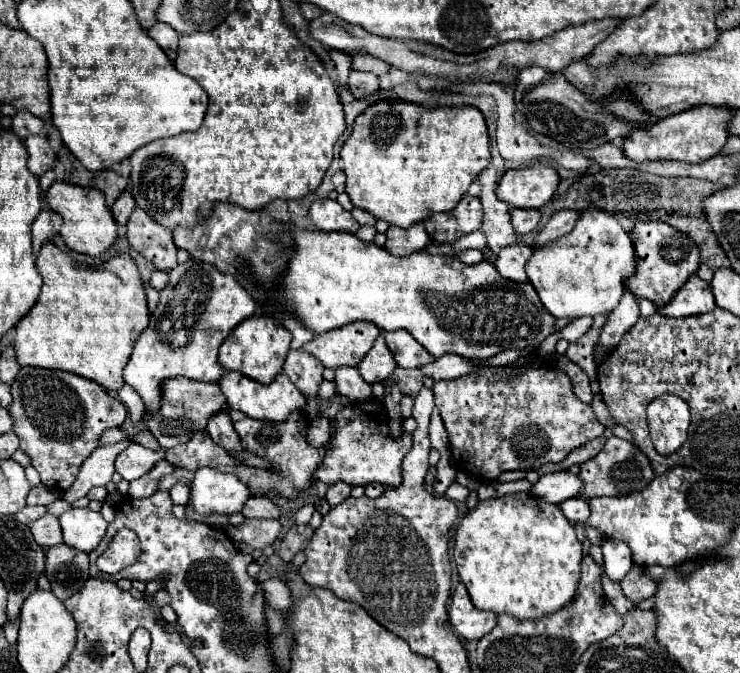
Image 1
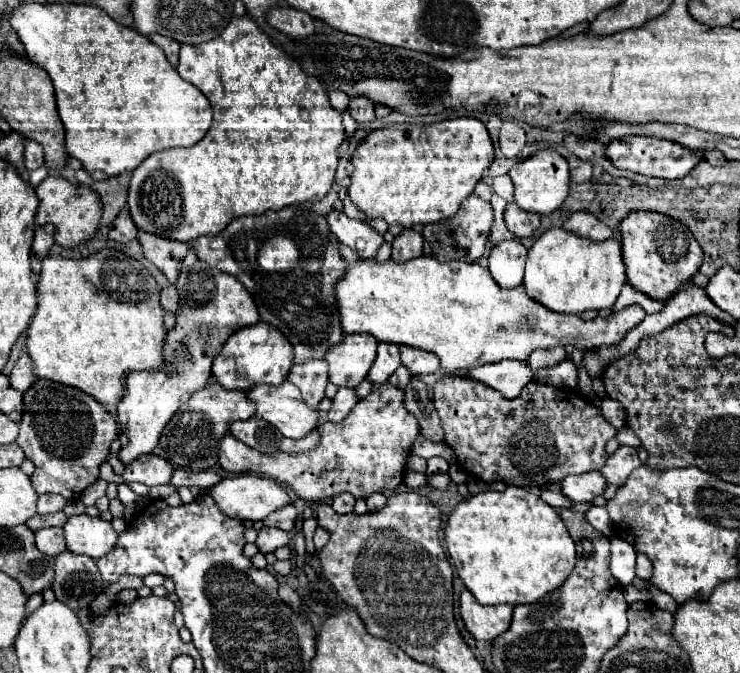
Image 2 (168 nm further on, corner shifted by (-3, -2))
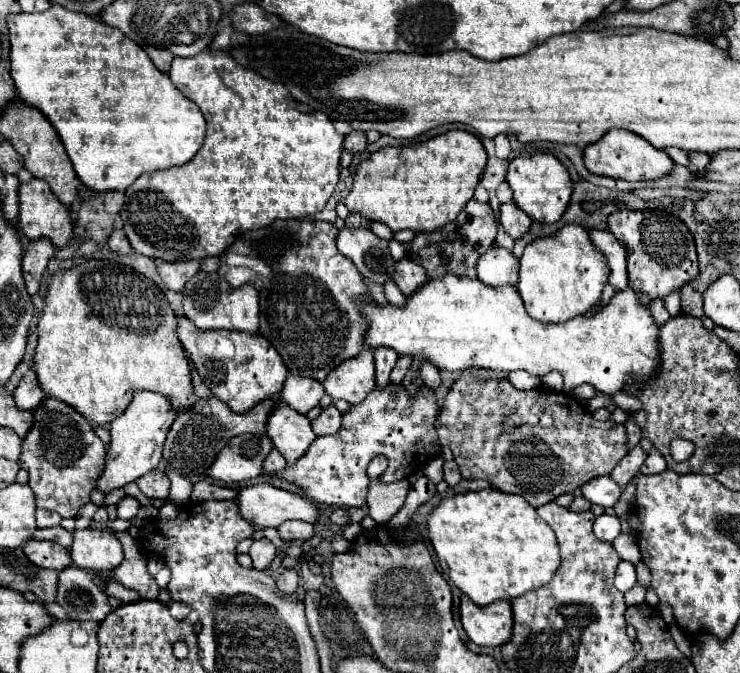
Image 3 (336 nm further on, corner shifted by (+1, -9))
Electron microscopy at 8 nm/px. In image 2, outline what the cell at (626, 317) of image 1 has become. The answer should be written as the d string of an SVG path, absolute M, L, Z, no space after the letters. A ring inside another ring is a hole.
M417 257L407 263L377 263L375 259L355 261L349 265L347 277L337 283L335 291L345 333L369 333L383 343L409 345L435 353L441 359L445 373L453 373L455 369L471 369L481 363L497 363L501 359L525 361L535 349L551 349L557 345L573 345L579 351L619 345L623 335L637 327L645 317L645 311L637 305L629 305L619 313L593 321L583 321L579 315L557 315L555 311L545 311L541 303L529 299L523 285L517 289L501 289L493 281L491 273L479 263L439 263L433 257Z

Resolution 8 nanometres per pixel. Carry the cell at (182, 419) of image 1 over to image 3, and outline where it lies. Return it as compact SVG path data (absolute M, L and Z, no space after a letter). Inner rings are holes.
M211 396L211 400L197 400L193 406L185 408L179 412L177 420L173 422L165 446L163 446L163 460L171 466L177 468L185 478L191 482L207 480L207 470L215 462L219 450L225 446L225 442L237 434L243 432L265 432L265 418L269 416L269 410L273 408L273 398L259 402L251 410L237 414L225 406L225 402L217 400Z

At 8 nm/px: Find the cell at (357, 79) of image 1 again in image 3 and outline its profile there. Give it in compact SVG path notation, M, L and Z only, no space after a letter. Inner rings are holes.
M353 130L351 134L345 136L345 142L343 142L343 148L353 152L353 154L359 154L363 152L367 146L367 136L361 132L361 130Z

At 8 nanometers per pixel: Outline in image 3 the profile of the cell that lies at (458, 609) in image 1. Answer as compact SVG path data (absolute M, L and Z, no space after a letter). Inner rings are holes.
M461 596L461 624L469 636L471 642L477 646L501 646L511 638L511 628L513 628L513 612L511 612L511 602L493 602L489 606L477 606L473 604L467 596Z

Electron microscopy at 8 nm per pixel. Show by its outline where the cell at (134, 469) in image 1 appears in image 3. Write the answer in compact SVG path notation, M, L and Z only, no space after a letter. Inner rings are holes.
M151 470L149 474L143 474L137 478L137 486L147 498L167 498L169 496L169 478L161 470Z

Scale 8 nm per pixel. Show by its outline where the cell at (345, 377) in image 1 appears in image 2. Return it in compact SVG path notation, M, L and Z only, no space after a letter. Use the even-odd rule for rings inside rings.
M341 387L341 389L337 391L337 395L335 395L335 399L333 399L331 409L327 411L327 419L333 421L333 423L343 421L343 419L351 413L351 409L353 409L355 403L357 403L357 399L355 399L355 391L353 391L353 389L345 389L345 387Z

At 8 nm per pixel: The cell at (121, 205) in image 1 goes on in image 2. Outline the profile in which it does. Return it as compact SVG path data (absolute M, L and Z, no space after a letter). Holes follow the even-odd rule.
M121 209L121 213L115 217L115 221L109 227L109 237L117 243L127 243L137 237L137 227L131 221L131 215L127 209Z

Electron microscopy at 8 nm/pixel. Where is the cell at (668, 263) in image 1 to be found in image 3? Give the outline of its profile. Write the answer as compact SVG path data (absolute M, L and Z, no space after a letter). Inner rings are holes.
M621 210L609 216L607 220L613 236L627 250L627 272L629 272L629 288L637 294L645 294L647 298L665 298L667 294L679 290L687 282L691 282L697 272L697 252L693 244L693 236L687 226L669 212L633 212Z

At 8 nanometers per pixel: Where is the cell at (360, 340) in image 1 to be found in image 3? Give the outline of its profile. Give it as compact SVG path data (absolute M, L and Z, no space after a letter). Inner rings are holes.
M365 348L359 356L341 362L329 378L323 382L325 392L337 400L347 400L349 404L359 404L375 388L375 364L373 350Z

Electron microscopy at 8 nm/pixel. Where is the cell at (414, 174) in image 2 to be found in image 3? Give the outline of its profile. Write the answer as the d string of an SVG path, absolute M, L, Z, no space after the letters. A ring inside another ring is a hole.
M451 130L441 136L435 136L425 142L409 144L409 146L385 146L373 152L367 160L363 160L353 172L353 188L349 196L343 200L349 212L359 212L367 220L377 220L387 224L393 232L397 230L413 230L413 232L435 232L445 224L451 224L461 208L473 198L475 186L485 170L487 154L477 136L465 130Z

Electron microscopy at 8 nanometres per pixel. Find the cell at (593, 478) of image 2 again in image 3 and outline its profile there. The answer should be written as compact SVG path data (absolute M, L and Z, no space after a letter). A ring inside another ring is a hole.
M605 476L605 478L593 478L593 482L585 482L585 486L581 486L581 494L591 504L607 508L619 500L621 488L609 476Z

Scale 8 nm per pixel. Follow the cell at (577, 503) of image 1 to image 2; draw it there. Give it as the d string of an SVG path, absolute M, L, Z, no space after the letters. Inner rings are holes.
M591 507L587 511L587 521L605 537L613 537L613 521L609 519L609 513L605 507Z

